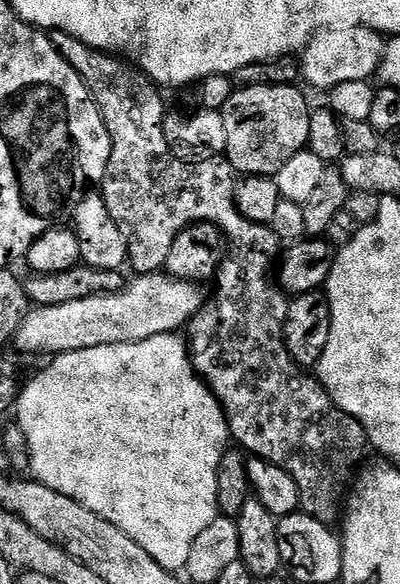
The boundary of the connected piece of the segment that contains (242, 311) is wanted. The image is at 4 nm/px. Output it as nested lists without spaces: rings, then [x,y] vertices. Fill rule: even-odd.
[[[51,33],[51,41],[57,47],[57,51],[62,57],[71,64],[77,71],[77,75],[81,75],[81,79],[87,84],[87,90],[91,93],[91,98],[97,103],[97,107],[101,111],[101,115],[105,119],[105,127],[109,131],[109,139],[111,140],[111,158],[109,159],[109,167],[105,171],[101,182],[101,192],[105,199],[105,207],[109,211],[109,215],[113,215],[113,219],[117,224],[123,226],[123,234],[127,237],[127,260],[130,268],[135,268],[136,274],[142,275],[145,273],[160,272],[166,266],[167,252],[169,247],[173,247],[173,239],[177,239],[177,235],[182,229],[189,228],[190,225],[196,225],[202,221],[209,222],[210,225],[216,225],[220,233],[223,235],[225,242],[225,252],[223,260],[219,262],[219,272],[217,280],[214,282],[215,294],[210,294],[209,300],[200,309],[196,317],[191,318],[185,329],[185,340],[189,346],[191,354],[191,365],[195,372],[202,377],[203,382],[211,389],[211,394],[219,401],[219,406],[222,407],[223,413],[227,417],[227,427],[230,436],[233,438],[234,444],[240,450],[246,451],[251,457],[260,457],[263,461],[273,463],[277,467],[281,467],[285,471],[289,471],[289,475],[293,475],[293,483],[297,483],[297,491],[299,492],[299,503],[302,512],[307,513],[313,519],[317,519],[325,526],[331,527],[340,520],[341,514],[345,509],[345,498],[348,496],[349,490],[353,484],[353,478],[356,476],[357,470],[364,464],[363,456],[369,453],[369,442],[367,432],[361,427],[361,423],[357,419],[353,419],[345,411],[341,411],[334,403],[328,404],[327,409],[327,429],[319,429],[319,393],[321,397],[321,386],[318,376],[311,377],[304,366],[298,365],[296,361],[289,355],[287,344],[283,338],[283,324],[287,318],[288,298],[285,296],[283,289],[280,288],[274,280],[267,278],[267,272],[271,269],[271,260],[276,260],[275,245],[277,246],[276,235],[270,227],[265,227],[261,223],[253,223],[249,219],[245,219],[241,215],[239,208],[235,206],[235,182],[236,174],[233,172],[231,165],[222,156],[212,155],[206,161],[196,161],[192,163],[190,160],[176,157],[173,152],[172,142],[169,140],[168,130],[163,130],[163,97],[160,86],[156,85],[146,73],[140,71],[136,66],[128,63],[126,60],[120,59],[118,56],[104,53],[101,49],[89,47],[81,39],[77,39],[68,33]]]

